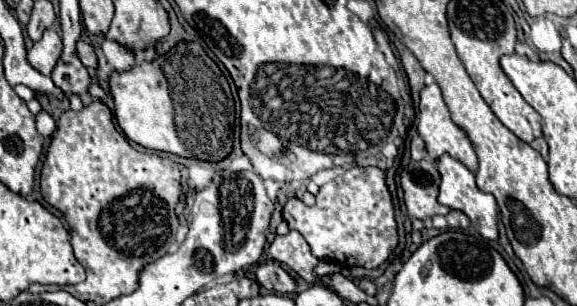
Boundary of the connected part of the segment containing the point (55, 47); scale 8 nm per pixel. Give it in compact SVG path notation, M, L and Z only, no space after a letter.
M47 29L43 37L27 49L29 63L43 75L51 75L55 63L59 61L59 55L61 55L61 37L53 29Z

